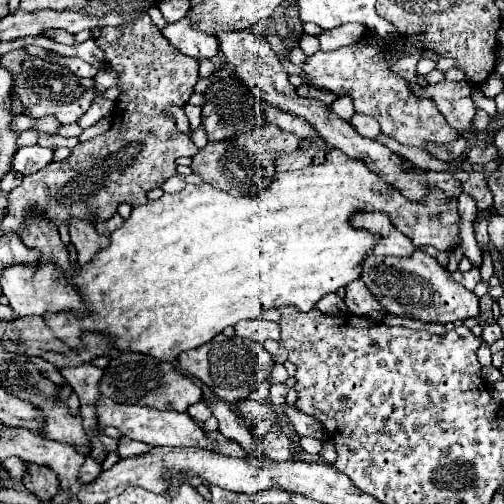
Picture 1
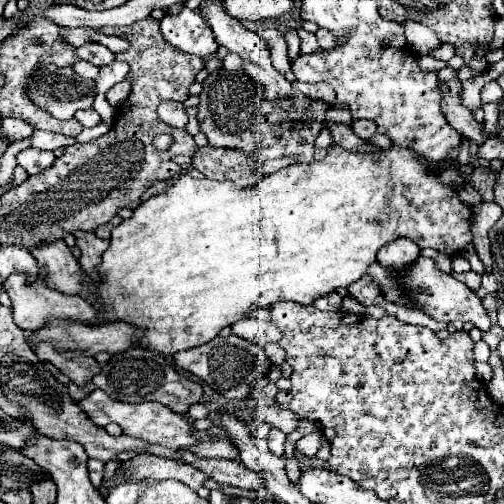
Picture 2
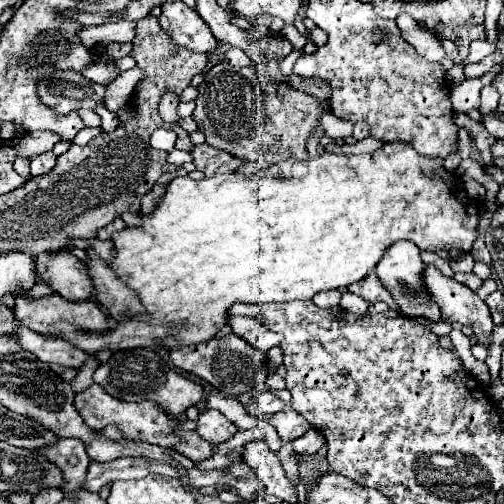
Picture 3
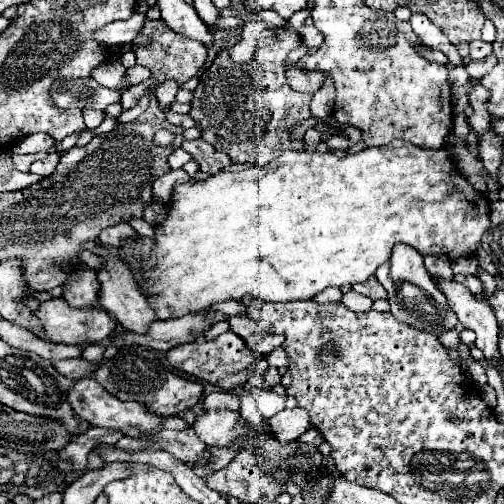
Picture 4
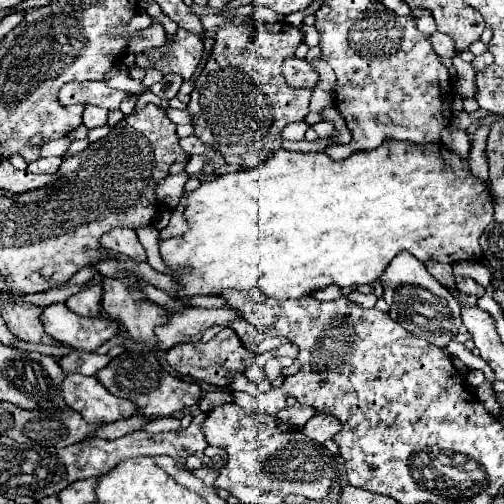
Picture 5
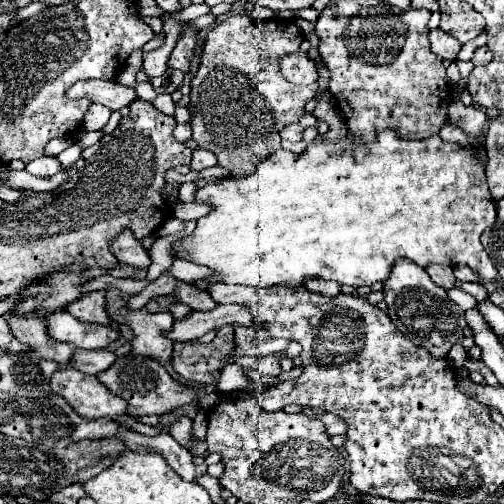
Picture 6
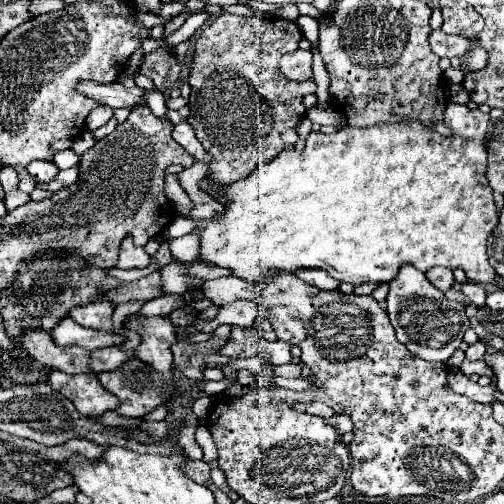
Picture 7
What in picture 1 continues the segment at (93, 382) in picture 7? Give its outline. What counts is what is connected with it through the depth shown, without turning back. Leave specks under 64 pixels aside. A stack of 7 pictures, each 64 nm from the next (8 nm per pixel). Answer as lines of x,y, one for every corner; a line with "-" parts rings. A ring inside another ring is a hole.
100,396
96,402
96,416
98,416
98,426
116,426
122,436
140,440
152,446
196,446
196,448
206,448
212,446
214,442
204,436
204,430
196,420
192,420
184,412
172,412
172,410
156,410
148,406
128,406
128,404
118,404
106,396

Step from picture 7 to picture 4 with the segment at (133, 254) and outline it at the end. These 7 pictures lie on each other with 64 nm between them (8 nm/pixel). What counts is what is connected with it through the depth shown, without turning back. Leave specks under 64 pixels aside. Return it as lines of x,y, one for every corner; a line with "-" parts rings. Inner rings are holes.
122,222
122,224
116,224
116,226
110,226
110,228
102,230
98,240
104,246
114,246
114,248
122,250
126,240
136,240
136,230
130,224

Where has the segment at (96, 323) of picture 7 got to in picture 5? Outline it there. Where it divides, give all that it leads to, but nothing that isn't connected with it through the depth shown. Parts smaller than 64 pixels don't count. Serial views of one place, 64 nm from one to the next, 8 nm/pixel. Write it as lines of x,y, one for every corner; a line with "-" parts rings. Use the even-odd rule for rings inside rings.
90,286
86,290
82,290
80,294
74,294
66,300
66,306
80,314
80,316
88,316
88,318
96,318
102,316
102,308
100,308
100,300
102,300
102,288
100,286

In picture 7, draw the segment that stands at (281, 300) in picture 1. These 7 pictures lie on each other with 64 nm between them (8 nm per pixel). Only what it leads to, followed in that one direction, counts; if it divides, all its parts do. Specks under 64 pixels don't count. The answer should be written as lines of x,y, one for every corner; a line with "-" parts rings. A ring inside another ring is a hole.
448,104
444,110
444,124
450,126
452,134
442,136
436,130
430,130
418,120
404,120
396,124
376,124
372,128
352,128
344,126
336,134
322,134
322,132
312,132
306,138
306,148
302,152
296,152
294,148
282,150
272,162
260,164
250,176
232,182
230,186
220,188
228,204
224,204
224,216
222,220
200,220
200,258
208,260
216,266
230,268
234,276
244,278
248,282
260,282
260,272
266,272
270,268
280,268
284,272
294,272
296,268
324,268
330,276
334,276
340,282
348,284
362,284
362,282
392,282
396,278
396,272
404,264
412,264
420,272
428,272
434,266
444,266
444,268
462,268
466,272
466,278
476,284
488,284
488,282
498,282
494,268
488,264
488,236
494,232
498,224
498,214
494,210
494,198
488,194
488,180
486,180
486,166
488,166
488,148
486,148
486,136
488,136
488,122
490,116
478,108
470,110
468,106
462,104

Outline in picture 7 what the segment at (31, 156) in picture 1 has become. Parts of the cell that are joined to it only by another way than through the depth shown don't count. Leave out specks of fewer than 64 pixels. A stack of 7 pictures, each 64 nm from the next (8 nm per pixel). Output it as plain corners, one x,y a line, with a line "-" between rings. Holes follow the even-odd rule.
36,160
36,162
28,164
26,170
34,176
36,182
42,182
42,184
48,182
48,180
54,180
54,176
58,174
56,164
54,162
44,162
44,160

